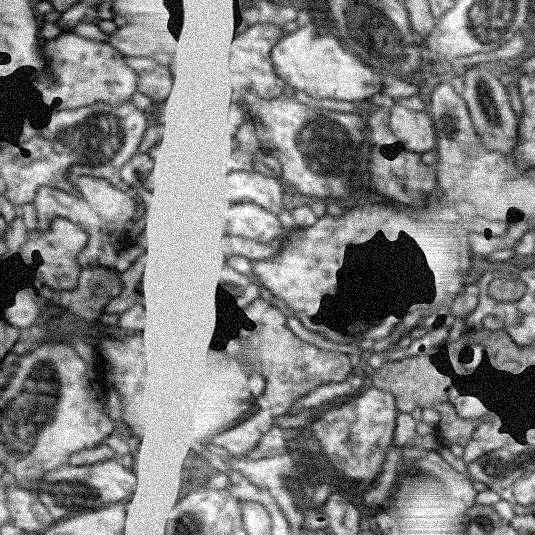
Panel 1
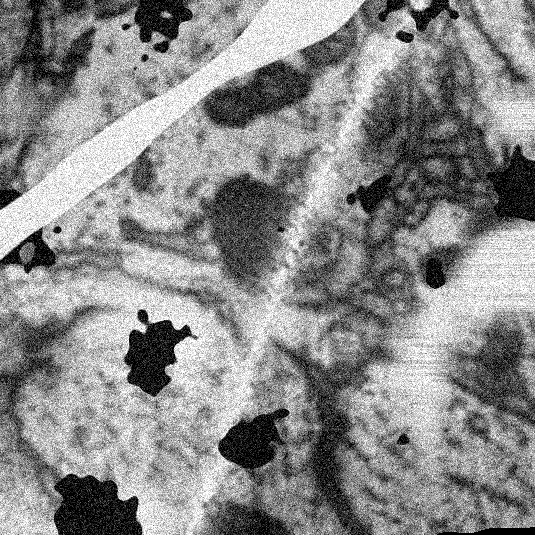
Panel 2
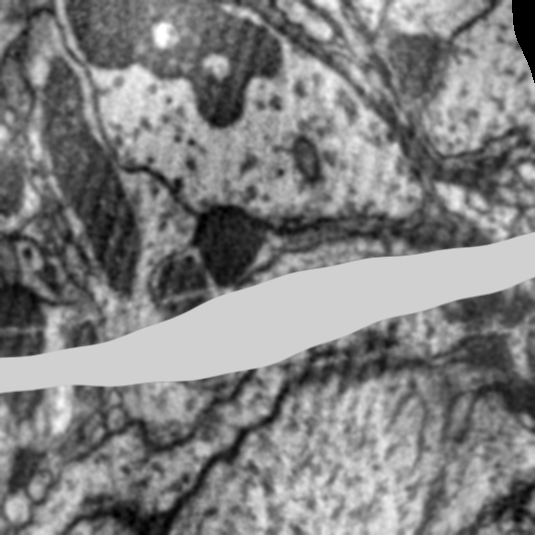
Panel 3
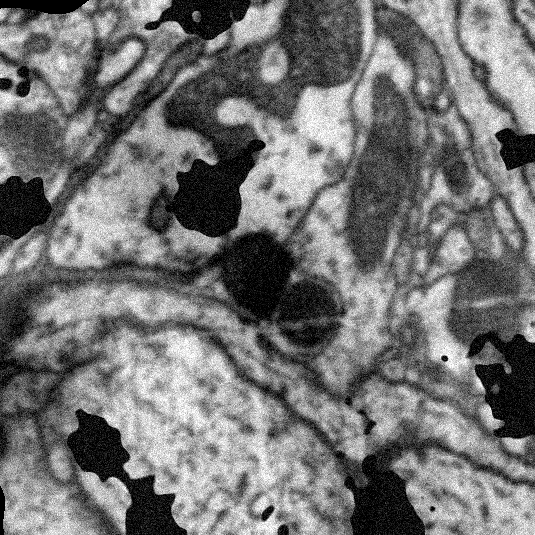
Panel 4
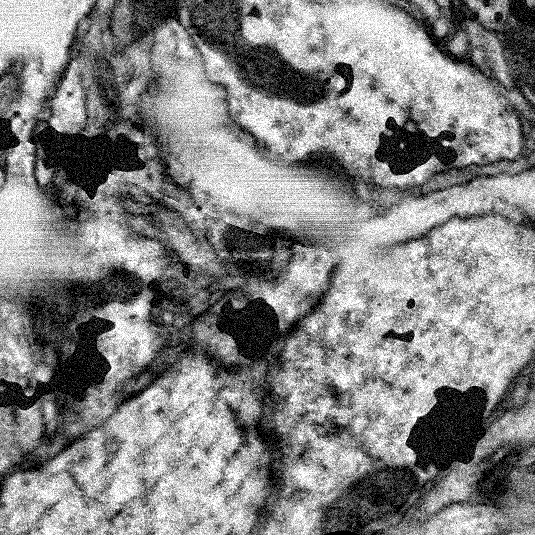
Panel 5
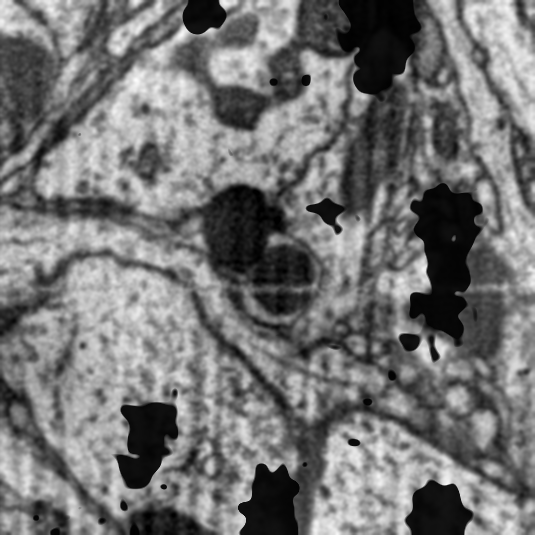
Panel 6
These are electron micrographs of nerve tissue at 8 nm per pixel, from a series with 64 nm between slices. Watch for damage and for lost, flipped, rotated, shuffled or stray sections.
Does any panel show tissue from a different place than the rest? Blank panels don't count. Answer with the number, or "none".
1

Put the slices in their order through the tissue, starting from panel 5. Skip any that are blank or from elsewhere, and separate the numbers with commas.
5, 2, 6, 4, 3

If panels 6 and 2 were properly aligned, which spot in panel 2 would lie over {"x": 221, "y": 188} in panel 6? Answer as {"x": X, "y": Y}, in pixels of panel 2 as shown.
{"x": 221, "y": 191}

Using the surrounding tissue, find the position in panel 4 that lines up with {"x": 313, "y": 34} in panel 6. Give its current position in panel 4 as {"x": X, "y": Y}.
{"x": 308, "y": 66}

